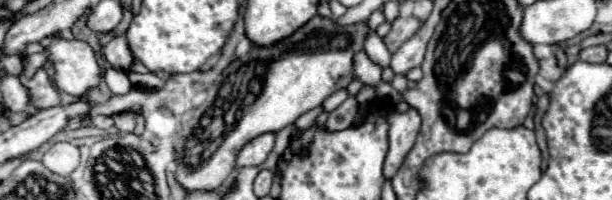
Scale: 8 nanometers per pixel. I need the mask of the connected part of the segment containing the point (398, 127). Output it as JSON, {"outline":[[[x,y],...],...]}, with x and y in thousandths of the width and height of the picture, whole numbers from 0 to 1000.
{"outline":[[[668,545],[665,565],[642,555],[632,595],[639,645],[636,645],[636,765],[629,785],[626,875],[629,895],[642,895],[685,675],[688,585],[678,545]]]}

